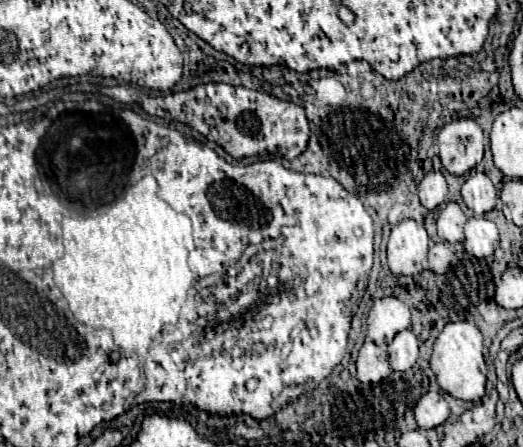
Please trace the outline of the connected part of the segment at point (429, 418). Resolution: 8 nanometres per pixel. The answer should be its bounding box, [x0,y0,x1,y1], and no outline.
[414,392,450,430]

